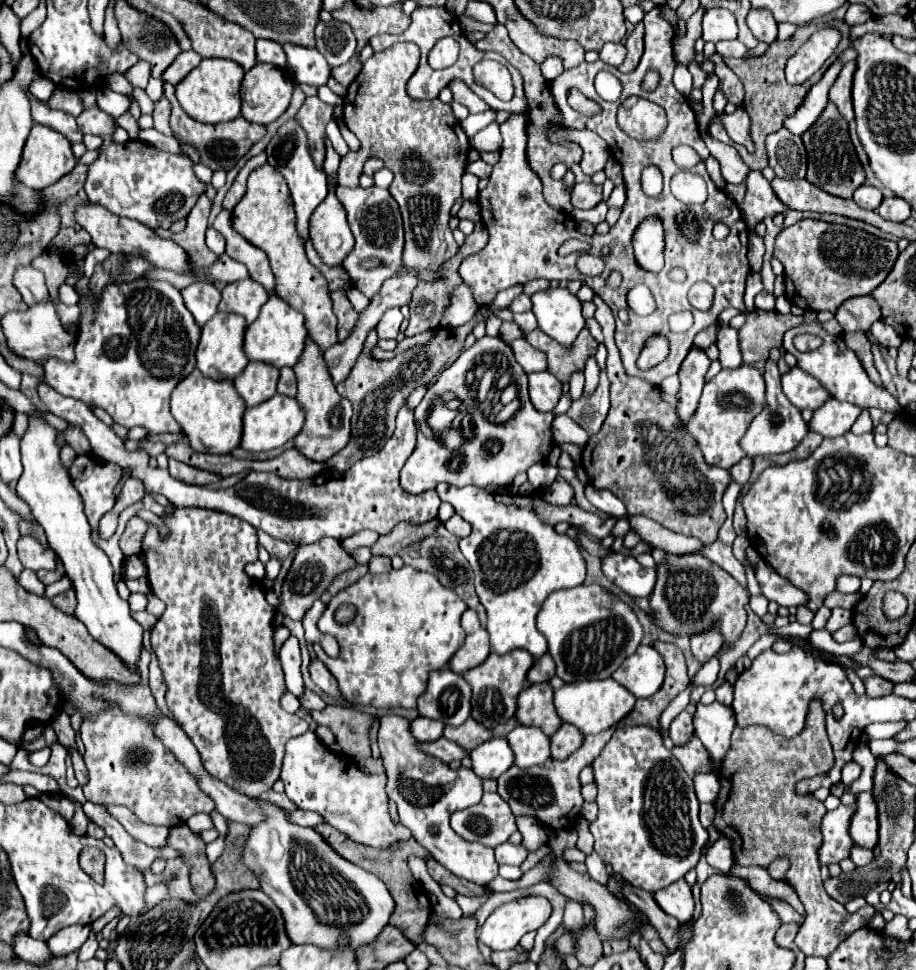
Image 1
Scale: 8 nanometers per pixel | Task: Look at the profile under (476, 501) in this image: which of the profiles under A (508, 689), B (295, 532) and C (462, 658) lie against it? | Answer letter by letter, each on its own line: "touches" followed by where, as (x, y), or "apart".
A: touches (514, 649)
B: touches (437, 494)
C: touches (488, 638)

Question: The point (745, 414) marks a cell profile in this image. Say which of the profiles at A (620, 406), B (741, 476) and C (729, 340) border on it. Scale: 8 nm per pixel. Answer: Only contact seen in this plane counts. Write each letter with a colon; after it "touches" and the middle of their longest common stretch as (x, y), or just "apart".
A: touches (699, 448)
B: touches (736, 463)
C: touches (732, 368)

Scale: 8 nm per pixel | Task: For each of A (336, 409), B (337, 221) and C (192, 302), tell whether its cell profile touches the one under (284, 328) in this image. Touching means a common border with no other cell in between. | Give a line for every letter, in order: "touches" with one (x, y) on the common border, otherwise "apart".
A: touches (302, 351)
B: apart
C: apart

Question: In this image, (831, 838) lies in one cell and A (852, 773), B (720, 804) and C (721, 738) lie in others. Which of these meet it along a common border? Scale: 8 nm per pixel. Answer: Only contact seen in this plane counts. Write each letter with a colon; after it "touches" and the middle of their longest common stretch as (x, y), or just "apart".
A: apart
B: touches (820, 840)
C: apart

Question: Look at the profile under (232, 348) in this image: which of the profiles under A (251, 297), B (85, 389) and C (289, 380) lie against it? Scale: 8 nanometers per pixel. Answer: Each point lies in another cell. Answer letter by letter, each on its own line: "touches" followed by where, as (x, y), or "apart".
A: touches (236, 314)
B: touches (196, 348)
C: apart

